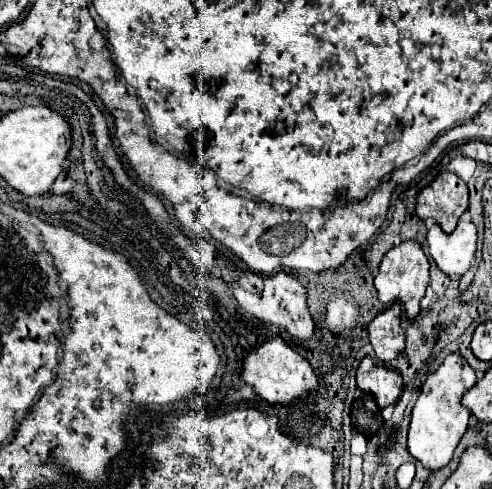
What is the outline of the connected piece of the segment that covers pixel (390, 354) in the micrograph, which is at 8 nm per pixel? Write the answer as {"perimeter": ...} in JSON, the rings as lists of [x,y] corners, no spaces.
{"perimeter":[[[400,305],[376,315],[368,325],[368,341],[380,361],[392,361],[404,351],[404,329],[400,327]]]}

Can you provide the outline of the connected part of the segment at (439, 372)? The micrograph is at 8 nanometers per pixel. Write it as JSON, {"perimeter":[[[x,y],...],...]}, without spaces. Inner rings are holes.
{"perimeter":[[[450,353],[442,365],[428,375],[422,385],[420,397],[412,407],[412,421],[408,429],[408,451],[428,469],[442,469],[450,463],[456,445],[466,433],[470,411],[462,405],[462,395],[476,383],[474,369],[460,353]]]}

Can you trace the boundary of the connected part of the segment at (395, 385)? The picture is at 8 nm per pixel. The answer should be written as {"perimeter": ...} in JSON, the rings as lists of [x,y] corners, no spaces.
{"perimeter":[[[362,359],[358,371],[356,371],[358,389],[364,393],[372,393],[378,407],[384,409],[388,405],[394,405],[402,393],[402,377],[394,369],[386,369],[380,365],[374,365],[372,359]]]}

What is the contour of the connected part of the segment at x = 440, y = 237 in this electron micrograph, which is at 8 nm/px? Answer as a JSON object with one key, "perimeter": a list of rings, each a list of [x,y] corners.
{"perimeter":[[[460,221],[458,227],[448,235],[440,225],[430,225],[426,243],[428,255],[436,267],[446,275],[464,275],[476,255],[476,225],[472,221]]]}

